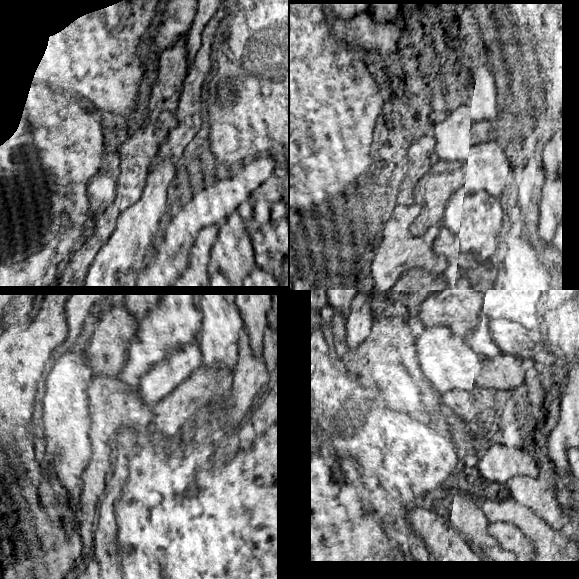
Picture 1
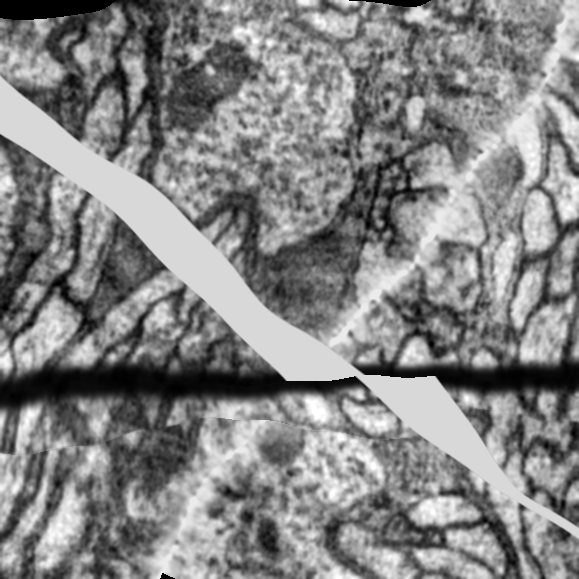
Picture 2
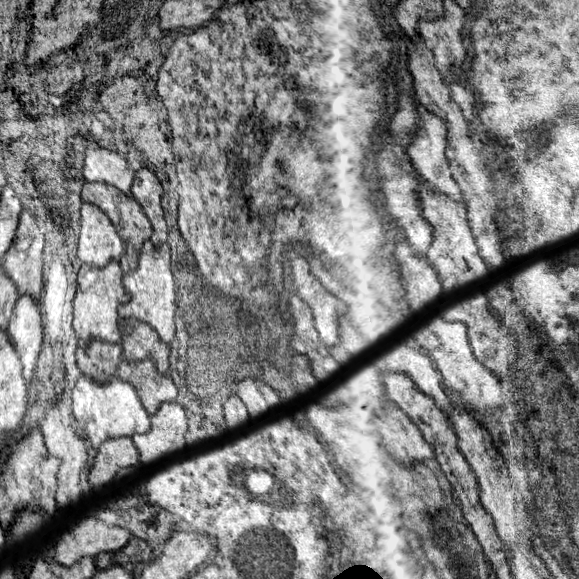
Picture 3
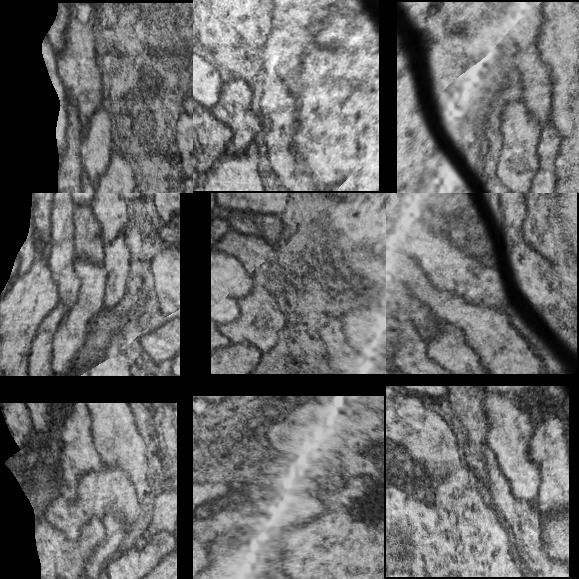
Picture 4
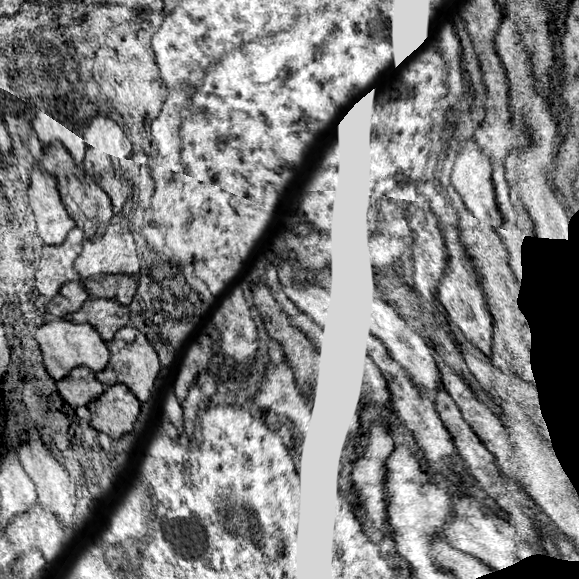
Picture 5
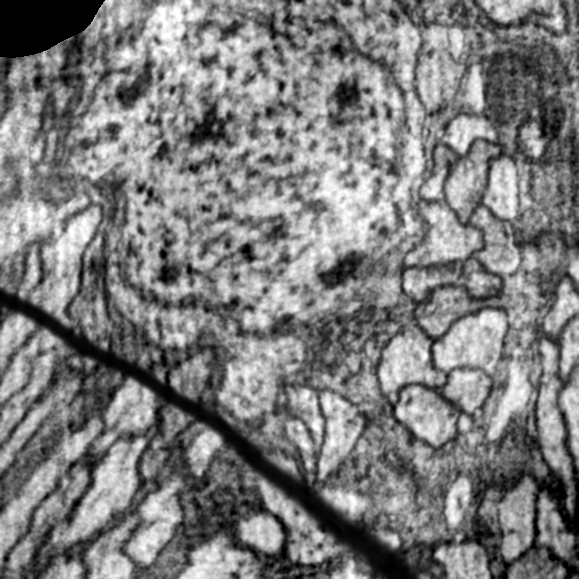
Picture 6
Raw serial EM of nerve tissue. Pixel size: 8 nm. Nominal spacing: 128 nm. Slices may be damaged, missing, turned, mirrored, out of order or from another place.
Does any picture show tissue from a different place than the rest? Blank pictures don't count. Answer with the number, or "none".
none

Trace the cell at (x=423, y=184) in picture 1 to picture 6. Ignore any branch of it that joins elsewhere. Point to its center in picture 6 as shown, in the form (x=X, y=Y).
(x=464, y=190)

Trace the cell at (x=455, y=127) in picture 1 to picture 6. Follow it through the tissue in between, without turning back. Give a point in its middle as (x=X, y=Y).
(x=460, y=134)

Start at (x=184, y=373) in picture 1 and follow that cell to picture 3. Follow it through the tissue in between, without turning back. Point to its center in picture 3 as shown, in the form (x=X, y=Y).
(x=403, y=442)

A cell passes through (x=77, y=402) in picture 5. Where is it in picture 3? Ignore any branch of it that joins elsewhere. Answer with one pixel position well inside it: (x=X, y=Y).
(x=114, y=454)

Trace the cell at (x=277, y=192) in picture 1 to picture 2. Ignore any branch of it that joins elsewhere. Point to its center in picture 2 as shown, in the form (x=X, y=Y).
(x=232, y=241)

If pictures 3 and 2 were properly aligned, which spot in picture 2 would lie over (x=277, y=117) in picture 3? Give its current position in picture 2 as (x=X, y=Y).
(x=239, y=104)

